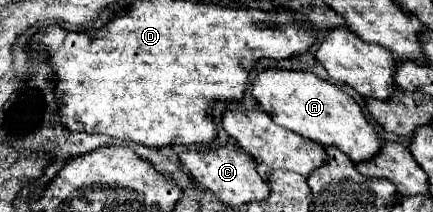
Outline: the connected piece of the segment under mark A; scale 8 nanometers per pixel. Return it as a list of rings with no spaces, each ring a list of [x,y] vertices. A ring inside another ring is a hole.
[[[288,70],[260,72],[254,82],[254,98],[260,104],[260,108],[274,118],[278,126],[296,132],[308,140],[314,140],[322,146],[336,146],[354,164],[368,162],[368,158],[380,154],[382,140],[364,118],[358,102],[340,86],[320,80],[310,72]]]

